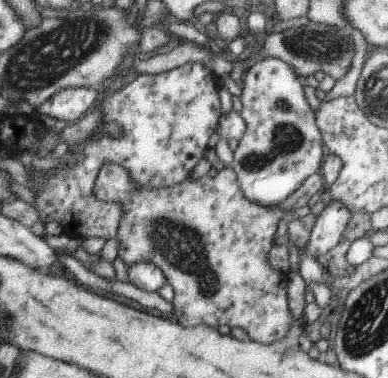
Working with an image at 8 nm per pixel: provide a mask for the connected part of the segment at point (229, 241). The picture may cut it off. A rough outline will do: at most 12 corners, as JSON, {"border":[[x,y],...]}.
{"border":[[104,166],[117,258],[155,264],[182,326],[269,345],[292,315],[276,218],[231,169],[142,187]]}

